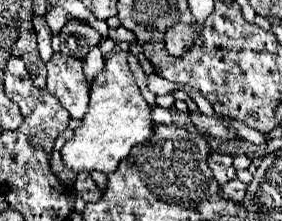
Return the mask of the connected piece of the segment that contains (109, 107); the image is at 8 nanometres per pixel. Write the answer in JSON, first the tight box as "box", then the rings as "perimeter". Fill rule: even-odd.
{"box":[61,52,153,172],"perimeter":[[[115,52],[105,60],[105,68],[91,84],[89,110],[83,116],[81,126],[73,132],[73,138],[61,148],[63,164],[73,172],[115,172],[117,164],[129,156],[131,148],[153,134],[151,106],[139,94],[127,56],[127,52]]]}

